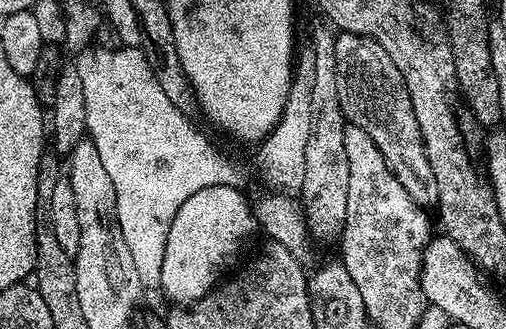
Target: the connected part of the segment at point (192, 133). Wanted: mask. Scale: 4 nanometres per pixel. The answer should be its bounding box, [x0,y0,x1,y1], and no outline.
[76,45,241,289]

